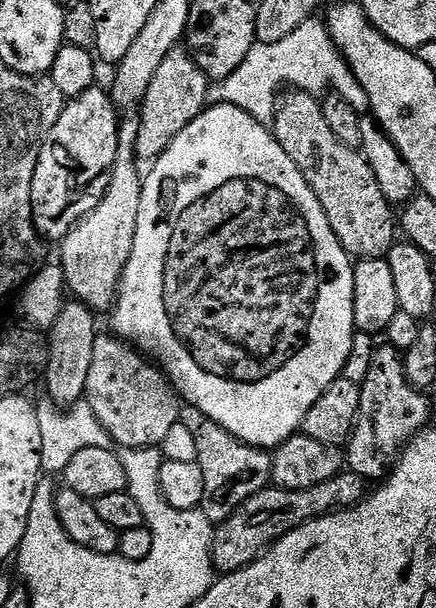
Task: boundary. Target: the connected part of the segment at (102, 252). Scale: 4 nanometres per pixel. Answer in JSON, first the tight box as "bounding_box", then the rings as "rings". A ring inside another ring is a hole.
{"bounding_box":[57,119,144,314],"rings":[[[124,119],[119,126],[119,145],[117,146],[117,158],[109,178],[109,186],[105,190],[105,198],[89,210],[69,230],[69,234],[63,237],[61,247],[57,257],[58,263],[63,270],[63,279],[70,295],[82,301],[83,305],[90,308],[96,314],[102,314],[103,311],[110,309],[117,299],[119,284],[123,281],[123,271],[133,254],[133,238],[137,234],[137,214],[141,210],[141,194],[143,193],[144,177],[139,176],[140,165],[135,158],[135,147],[137,146],[137,134],[139,133],[139,121]]]}

